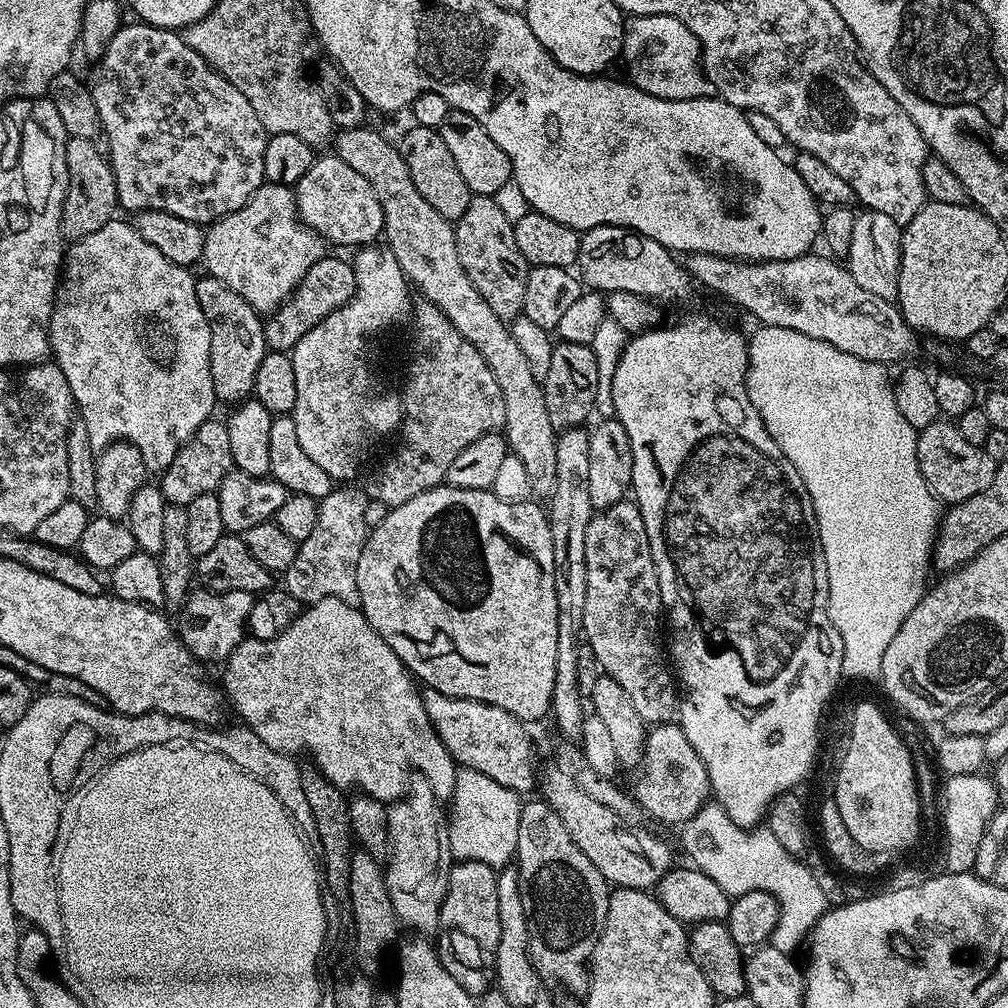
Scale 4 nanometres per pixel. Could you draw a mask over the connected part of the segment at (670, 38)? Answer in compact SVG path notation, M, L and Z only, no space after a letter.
M633 16L624 29L622 64L628 67L627 79L635 88L654 94L654 98L667 100L703 100L713 95L714 89L702 67L702 53L698 38L678 18L673 16Z

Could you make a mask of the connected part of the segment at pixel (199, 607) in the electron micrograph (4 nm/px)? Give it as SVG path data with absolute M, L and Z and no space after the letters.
M246 590L199 591L193 591L182 605L182 611L178 616L180 617L180 628L178 624L180 641L201 662L209 662L208 660L223 662L246 639L250 608L254 599L253 593Z

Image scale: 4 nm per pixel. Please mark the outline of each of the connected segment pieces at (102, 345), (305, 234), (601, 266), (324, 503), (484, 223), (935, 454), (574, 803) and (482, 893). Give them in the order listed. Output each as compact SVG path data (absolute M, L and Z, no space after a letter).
M114 218L102 226L102 230L94 230L94 234L86 234L86 238L69 243L66 255L62 261L60 283L56 285L56 300L52 304L52 317L48 327L48 343L50 345L51 359L62 370L66 382L72 391L75 407L78 409L79 419L84 421L86 430L90 434L92 447L103 450L109 444L123 442L133 444L142 454L142 462L149 473L163 473L165 468L174 462L174 454L192 439L204 423L218 408L218 401L214 394L214 378L210 378L210 326L206 314L202 314L202 306L198 306L196 293L197 277L189 269L178 266L162 254L142 234L136 232L131 223L128 224L121 218Z
M264 183L238 210L207 225L204 259L207 275L242 294L255 312L271 314L287 302L306 278L310 266L326 255L326 242L300 223L296 193L287 184Z
M598 226L580 238L578 272L583 283L592 290L630 290L649 300L676 300L688 292L690 277L681 261L654 238L629 232L618 226Z
M352 486L333 487L326 498L318 501L320 509L318 510L318 522L314 525L314 531L310 538L299 541L294 562L290 562L288 571L283 573L283 587L286 591L299 600L301 605L307 606L318 602L322 598L338 598L347 604L359 605L360 595L358 594L358 558L362 558L364 543L368 541L369 528L365 523L365 507L369 500L365 495L365 489L348 488Z
M473 196L470 206L466 206L466 214L455 221L454 227L458 262L462 262L462 270L466 270L470 282L474 282L474 290L482 294L486 306L490 306L500 320L511 322L523 313L530 265L522 250L518 250L513 217L504 213L498 201L490 196Z
M941 418L930 426L919 429L918 433L918 466L932 487L932 493L945 505L961 504L966 498L974 498L974 494L982 494L982 490L994 482L997 461L987 456L983 448L970 446L970 442L958 434L955 423Z
M555 766L543 769L538 780L538 792L543 800L562 818L566 834L574 838L574 846L594 862L598 874L616 888L655 889L662 877L674 867L672 848L660 836L655 836L646 829L636 829L631 823L622 821L614 810L594 802L570 772L564 772Z
M473 860L456 862L450 870L450 882L440 911L438 955L442 966L446 966L446 970L450 970L450 974L457 980L458 986L465 988L473 998L483 996L485 992L493 987L499 933L496 872L482 862L474 862Z

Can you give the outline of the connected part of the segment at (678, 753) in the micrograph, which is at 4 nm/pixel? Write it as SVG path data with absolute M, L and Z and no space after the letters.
M679 723L655 725L645 735L642 767L639 772L636 785L630 788L631 795L647 815L649 812L654 819L661 820L664 824L683 826L687 820L694 818L694 814L698 814L700 808L709 803L706 766L702 758L698 758L698 750L690 746L690 738L686 738Z

